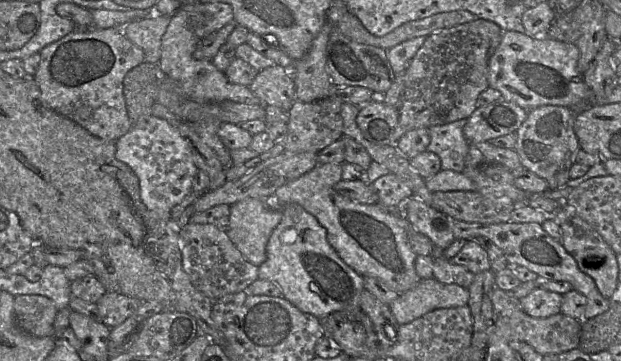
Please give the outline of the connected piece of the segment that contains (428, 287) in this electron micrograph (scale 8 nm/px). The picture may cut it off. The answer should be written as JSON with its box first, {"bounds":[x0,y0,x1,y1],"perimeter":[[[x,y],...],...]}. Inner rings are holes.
{"bounds":[388,278,468,324],"perimeter":[[[435,278],[421,279],[415,287],[398,296],[388,306],[397,322],[407,324],[436,309],[467,305],[468,289]]]}

